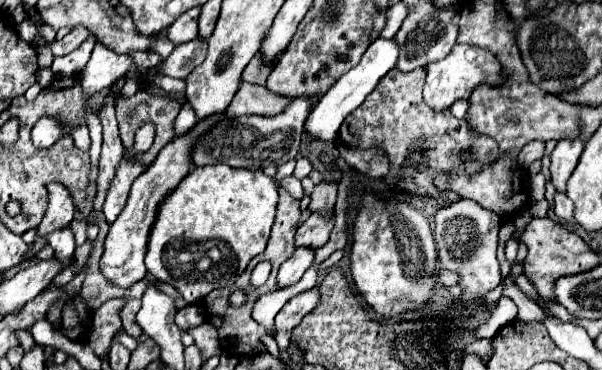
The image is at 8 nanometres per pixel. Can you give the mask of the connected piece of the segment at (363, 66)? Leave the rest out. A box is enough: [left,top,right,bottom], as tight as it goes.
[305,38,399,142]

